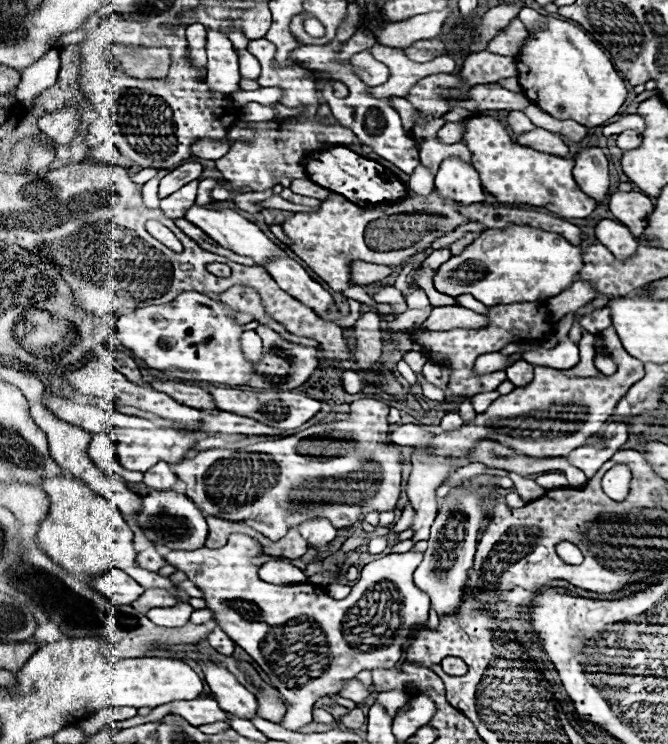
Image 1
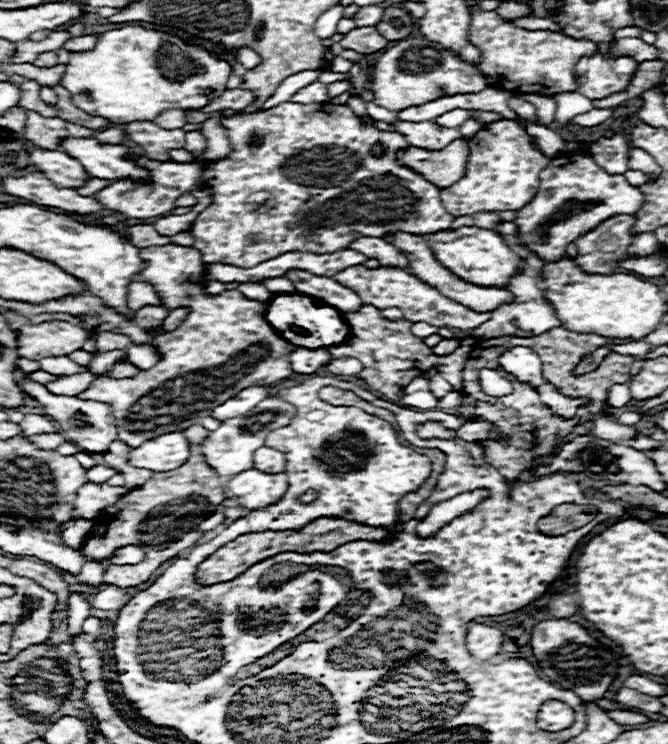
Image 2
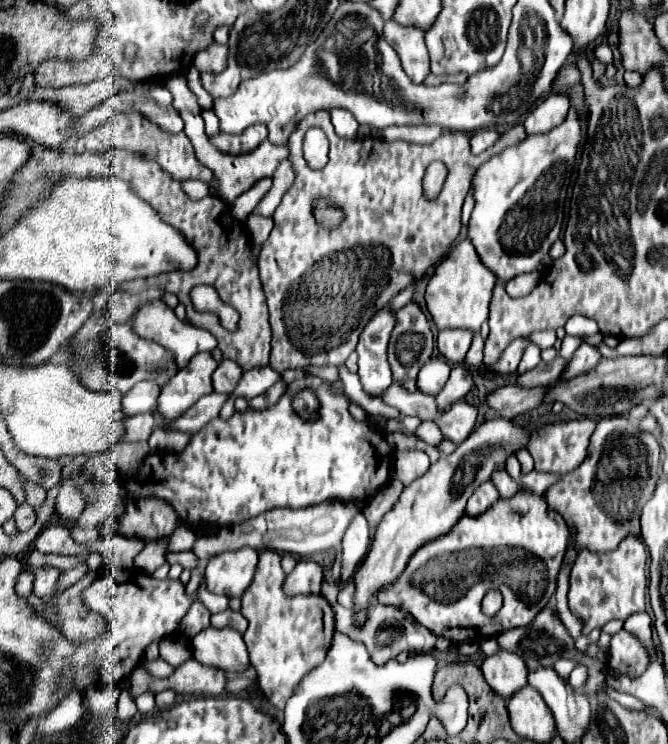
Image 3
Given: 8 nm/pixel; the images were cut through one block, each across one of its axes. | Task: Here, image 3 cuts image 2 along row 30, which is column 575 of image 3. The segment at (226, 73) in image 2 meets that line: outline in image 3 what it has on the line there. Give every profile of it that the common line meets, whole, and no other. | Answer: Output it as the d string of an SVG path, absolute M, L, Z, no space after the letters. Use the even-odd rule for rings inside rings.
M576 108L568 110L566 120L544 132L544 134L532 134L522 144L514 144L494 158L490 158L486 164L482 164L472 180L474 184L474 198L476 206L472 210L470 222L468 222L468 238L476 246L476 252L480 254L482 262L504 282L510 278L534 272L544 256L548 256L550 246L560 238L562 224L564 224L564 198L568 188L568 166L574 166L578 144L582 140L582 122Z

